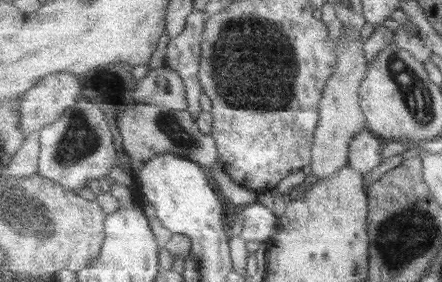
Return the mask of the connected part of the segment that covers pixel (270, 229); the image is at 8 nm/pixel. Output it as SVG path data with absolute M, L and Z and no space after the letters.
M259 202L240 207L238 211L243 215L241 237L244 241L269 244L279 227L275 212Z

